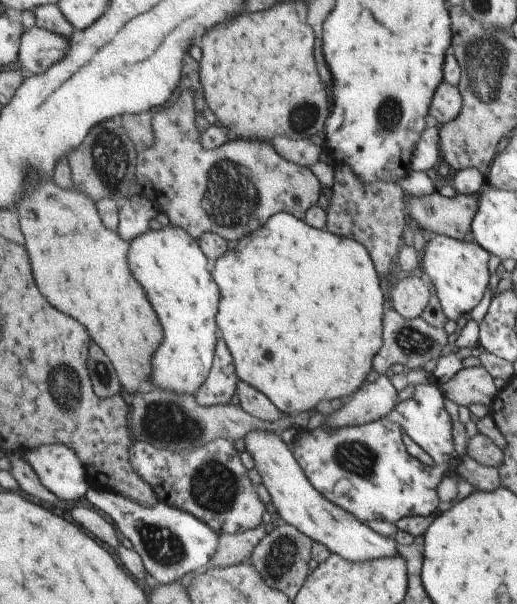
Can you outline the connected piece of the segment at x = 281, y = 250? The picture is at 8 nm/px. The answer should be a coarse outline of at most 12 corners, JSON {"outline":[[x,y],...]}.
{"outline":[[280,212],[216,260],[241,381],[311,413],[366,384],[368,248]]}

